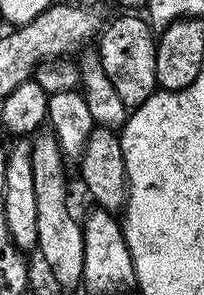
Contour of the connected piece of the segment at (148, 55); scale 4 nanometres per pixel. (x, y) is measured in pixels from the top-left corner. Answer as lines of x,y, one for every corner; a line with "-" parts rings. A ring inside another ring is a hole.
125,16
129,17
117,17
110,25
108,22
100,30
99,52
107,79
115,83
115,91
119,91
119,99
123,99
123,103
132,111
138,105
146,104
153,94
158,92
159,86
155,79
157,37
144,16

